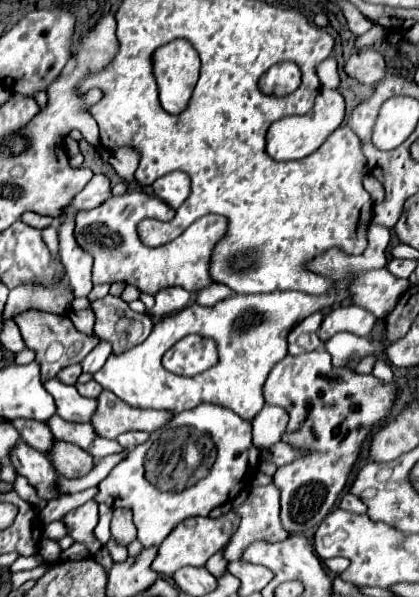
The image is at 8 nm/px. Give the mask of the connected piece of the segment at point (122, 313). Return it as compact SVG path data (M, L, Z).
M105 295L103 299L93 301L91 307L97 311L95 333L101 339L109 341L115 353L139 345L151 333L151 317L147 313L135 313L121 297Z

